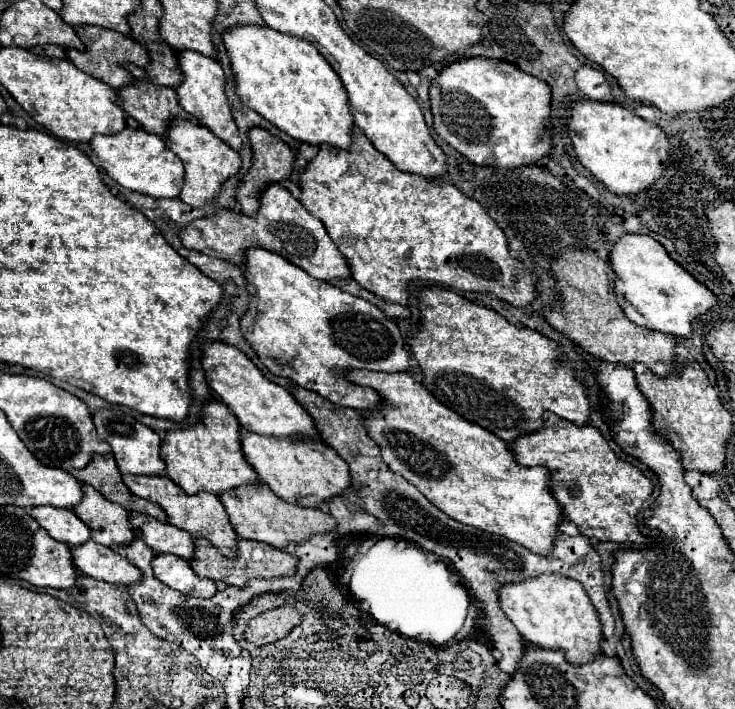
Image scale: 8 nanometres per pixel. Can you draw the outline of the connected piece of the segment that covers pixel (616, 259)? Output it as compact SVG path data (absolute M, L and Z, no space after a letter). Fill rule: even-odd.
M622 236L610 254L610 266L618 276L616 294L622 310L642 328L672 334L676 338L690 338L692 322L718 304L718 298L688 270L674 262L666 248L650 236Z

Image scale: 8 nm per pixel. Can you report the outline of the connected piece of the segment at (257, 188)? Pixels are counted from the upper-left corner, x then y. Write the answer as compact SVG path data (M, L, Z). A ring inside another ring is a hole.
M252 128L248 136L250 136L250 142L252 142L252 148L254 148L254 162L252 162L250 172L244 176L244 180L242 180L240 188L238 188L236 200L242 206L242 214L254 216L258 212L258 208L260 208L262 192L270 184L280 184L280 182L290 180L290 176L294 172L294 158L296 158L296 154L292 152L292 148L284 140L280 140L278 136L272 136L264 128Z

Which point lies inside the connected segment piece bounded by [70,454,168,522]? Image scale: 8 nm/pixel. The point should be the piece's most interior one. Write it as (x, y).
(103, 474)

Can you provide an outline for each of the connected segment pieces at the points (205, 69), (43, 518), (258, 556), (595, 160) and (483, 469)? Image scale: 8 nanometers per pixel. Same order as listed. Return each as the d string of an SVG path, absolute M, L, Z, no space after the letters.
M184 50L178 54L180 60L180 70L184 74L184 82L176 88L178 92L178 102L184 110L188 110L188 114L196 116L200 120L200 124L204 124L212 134L216 134L220 140L224 140L232 150L242 150L242 138L238 132L238 126L234 122L234 114L232 114L232 106L228 104L228 96L226 96L226 74L222 70L222 66L214 60L208 58L204 54L196 54L190 50Z
M36 506L32 508L32 518L46 528L54 540L62 540L68 546L80 546L92 538L92 530L74 514L74 510Z
M198 538L196 540L196 554L194 554L194 560L192 560L192 568L196 570L198 576L210 578L214 582L224 582L224 584L230 584L230 586L238 586L238 588L244 588L254 578L270 580L270 578L292 576L292 574L296 574L296 566L298 566L296 556L292 556L284 550L276 550L272 546L264 546L260 542L248 542L248 540L238 542L238 556L234 560L230 560L224 554L220 554L220 550L216 546L212 546L208 540Z
M576 102L568 120L574 152L584 168L588 168L610 192L632 196L650 188L664 176L670 142L662 128L636 116L630 108L616 102Z
M352 370L348 372L348 376L350 380L356 380L356 384L360 386L374 388L384 398L382 410L368 414L362 412L362 416L366 418L364 426L368 434L382 448L382 458L392 472L402 474L410 484L414 484L432 504L436 504L450 518L480 528L484 532L504 536L512 542L518 542L538 556L552 554L560 522L566 520L566 516L564 516L564 508L556 502L550 490L552 472L548 468L520 466L516 462L514 450L504 440L460 418L454 410L448 410L422 386L422 382L414 380L412 374L408 372L386 374L372 370Z

